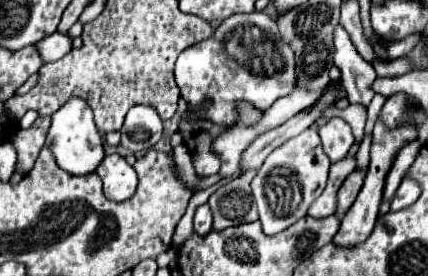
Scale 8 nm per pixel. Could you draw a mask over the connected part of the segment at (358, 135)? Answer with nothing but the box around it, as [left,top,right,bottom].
[322,104,367,144]

